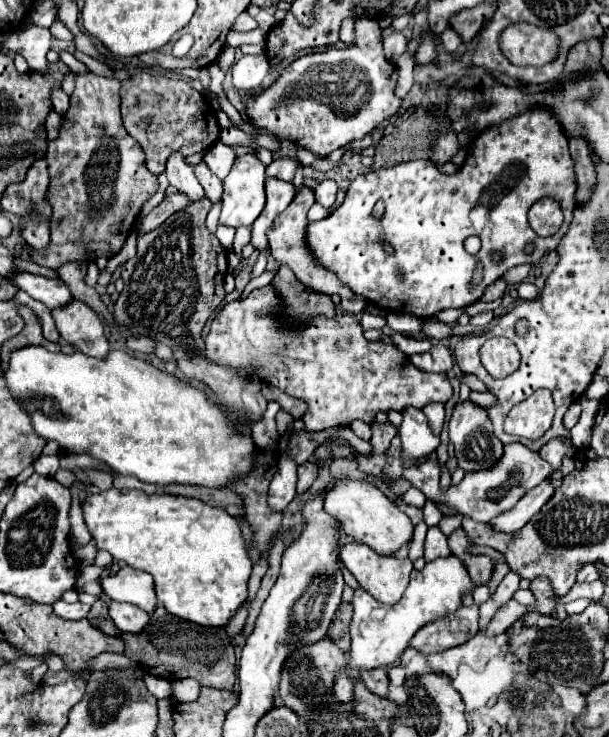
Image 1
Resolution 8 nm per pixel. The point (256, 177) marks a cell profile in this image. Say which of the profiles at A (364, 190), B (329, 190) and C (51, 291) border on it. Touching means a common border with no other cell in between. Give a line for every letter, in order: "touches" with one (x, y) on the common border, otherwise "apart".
A: apart
B: apart
C: apart

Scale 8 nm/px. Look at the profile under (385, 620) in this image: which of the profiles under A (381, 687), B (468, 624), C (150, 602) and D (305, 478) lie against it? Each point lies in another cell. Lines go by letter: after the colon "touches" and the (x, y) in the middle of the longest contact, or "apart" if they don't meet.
A: touches (371, 671)
B: touches (431, 621)
C: apart
D: apart

